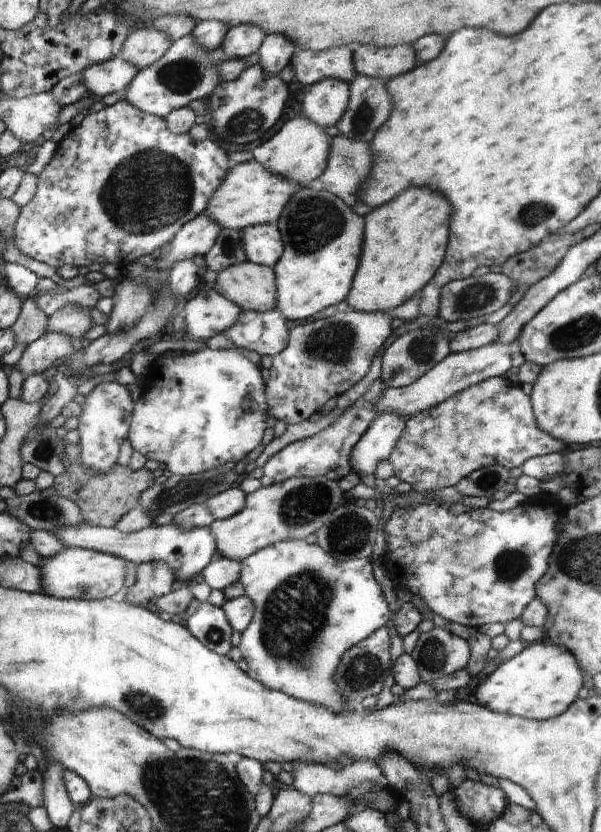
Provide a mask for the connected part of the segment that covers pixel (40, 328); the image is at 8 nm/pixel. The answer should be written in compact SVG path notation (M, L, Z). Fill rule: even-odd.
M34 296L23 299L17 321L11 326L15 344L29 345L46 333L47 316L35 303Z

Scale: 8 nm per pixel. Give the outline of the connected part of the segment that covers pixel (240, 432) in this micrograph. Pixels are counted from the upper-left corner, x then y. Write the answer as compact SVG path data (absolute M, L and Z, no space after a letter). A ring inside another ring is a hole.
M206 347L189 354L161 356L152 374L152 387L138 398L134 409L128 438L132 448L147 459L166 464L168 470L179 475L198 474L218 469L226 462L236 464L245 459L261 444L268 426L268 405L261 369L238 349Z

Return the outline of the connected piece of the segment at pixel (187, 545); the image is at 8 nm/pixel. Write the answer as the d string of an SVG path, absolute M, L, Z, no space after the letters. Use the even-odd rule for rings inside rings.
M90 522L66 525L58 528L55 535L70 547L102 551L104 554L118 556L126 561L147 563L148 561L164 561L175 573L176 581L188 583L196 574L200 574L207 564L216 557L217 548L209 526L183 531L172 523L161 527L126 533L116 527L101 527Z

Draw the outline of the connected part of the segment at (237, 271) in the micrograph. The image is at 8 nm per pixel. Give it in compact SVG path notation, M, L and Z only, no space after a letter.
M246 260L233 264L227 269L221 270L216 278L216 284L212 287L224 298L235 302L242 311L272 310L276 306L275 272L269 266L251 263Z

